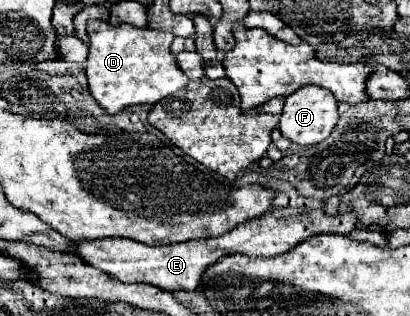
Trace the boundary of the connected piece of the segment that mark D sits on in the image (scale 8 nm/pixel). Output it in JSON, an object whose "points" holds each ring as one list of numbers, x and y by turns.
{"points":[[90,19,88,37,88,89,108,113,118,113,132,105,154,105,162,97,186,87,188,83,188,77,176,63,176,55,170,51,174,35,166,35,164,31,154,31,148,27,138,29,132,25,112,25,108,21]]}

